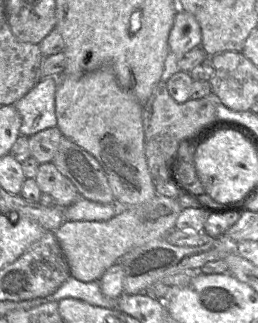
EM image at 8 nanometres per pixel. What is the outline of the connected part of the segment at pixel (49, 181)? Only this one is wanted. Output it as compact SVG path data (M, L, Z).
M53 163L40 164L35 180L42 193L51 195L59 207L69 207L81 197L74 184Z

